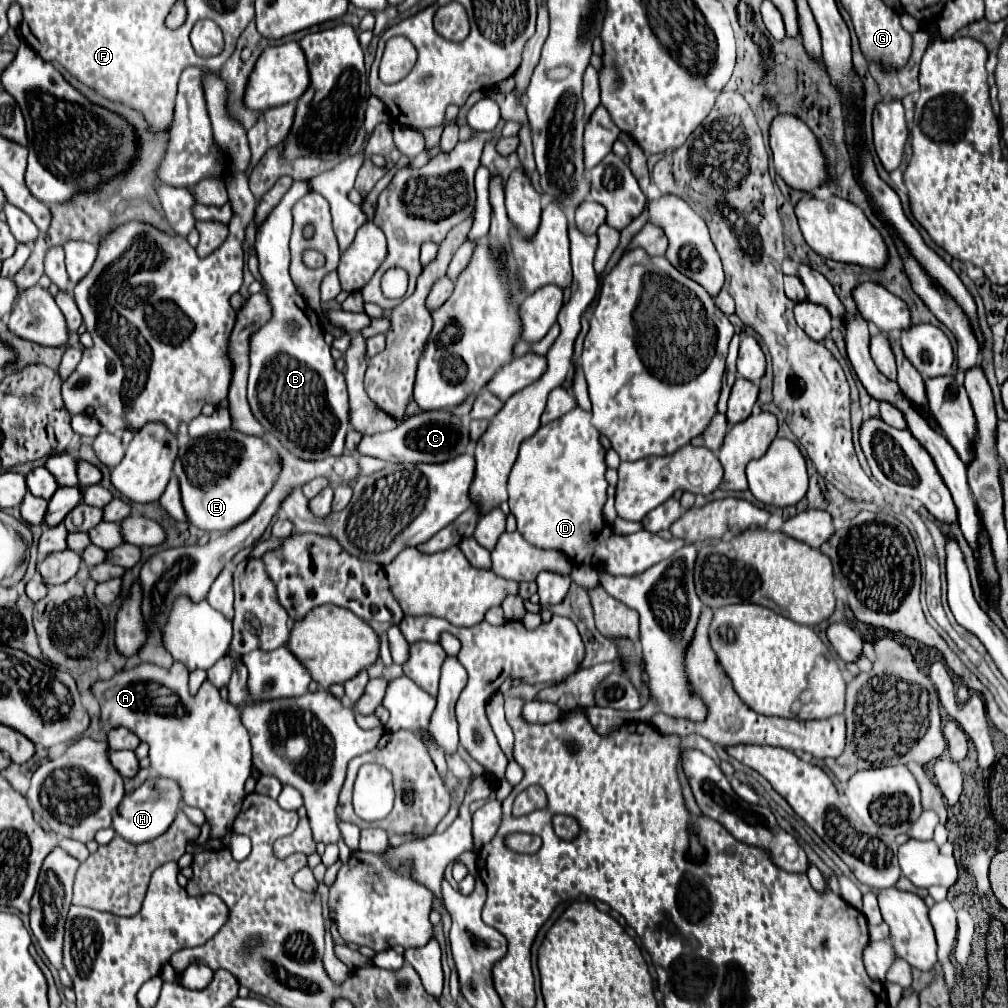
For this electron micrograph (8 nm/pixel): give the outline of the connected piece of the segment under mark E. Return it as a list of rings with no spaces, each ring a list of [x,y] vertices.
[[[224,430],[206,438],[192,438],[186,446],[180,446],[174,460],[174,476],[180,484],[186,518],[208,532],[228,532],[252,516],[270,492],[278,474],[280,464],[276,450],[272,450],[262,438],[244,436],[236,430]]]

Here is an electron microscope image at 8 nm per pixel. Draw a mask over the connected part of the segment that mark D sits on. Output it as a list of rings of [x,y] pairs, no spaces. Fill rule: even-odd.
[[[576,406],[572,412],[560,416],[558,420],[552,420],[552,422],[540,426],[532,438],[526,438],[520,444],[518,460],[514,462],[514,468],[508,478],[510,512],[516,516],[518,532],[524,536],[524,540],[528,540],[530,544],[534,544],[538,548],[560,550],[576,564],[590,564],[590,566],[602,564],[606,572],[616,574],[616,576],[618,574],[624,574],[624,576],[640,574],[640,572],[648,570],[650,566],[654,566],[656,562],[672,556],[686,542],[680,538],[664,540],[658,534],[652,534],[646,530],[640,530],[640,532],[628,534],[628,536],[618,536],[604,522],[602,506],[606,502],[606,488],[608,488],[608,482],[604,478],[606,450],[600,446],[600,442],[598,442],[600,434],[596,432],[596,428],[592,428],[590,418],[592,418],[590,412],[584,412]]]

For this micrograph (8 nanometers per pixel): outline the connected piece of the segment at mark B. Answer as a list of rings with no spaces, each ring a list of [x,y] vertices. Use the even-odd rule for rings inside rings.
[[[296,180],[282,202],[258,228],[258,270],[264,280],[264,294],[272,308],[272,318],[250,336],[248,402],[256,420],[272,432],[286,450],[302,460],[322,460],[326,454],[340,456],[344,452],[344,438],[348,432],[348,394],[344,388],[344,374],[334,368],[330,346],[324,342],[320,318],[308,308],[308,304],[304,304],[304,298],[296,292],[288,274],[288,240],[292,230],[290,210],[308,190],[308,182]],[[292,320],[300,324],[296,334],[288,330]]]

